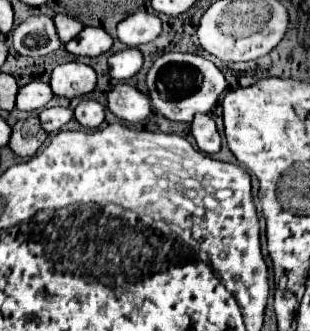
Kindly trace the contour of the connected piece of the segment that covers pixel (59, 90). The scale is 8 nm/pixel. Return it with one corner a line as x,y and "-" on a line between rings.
68,62
56,66
50,78
50,88
54,96
80,98
96,88
96,72
82,62

